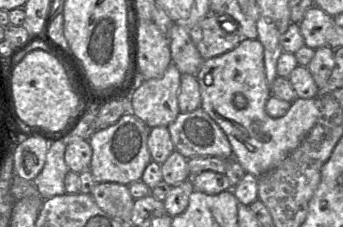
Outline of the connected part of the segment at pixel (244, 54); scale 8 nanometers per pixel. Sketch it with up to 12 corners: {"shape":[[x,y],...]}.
{"shape":[[245,39],[196,75],[201,107],[255,177],[315,125],[320,98],[279,118],[264,47]]}

